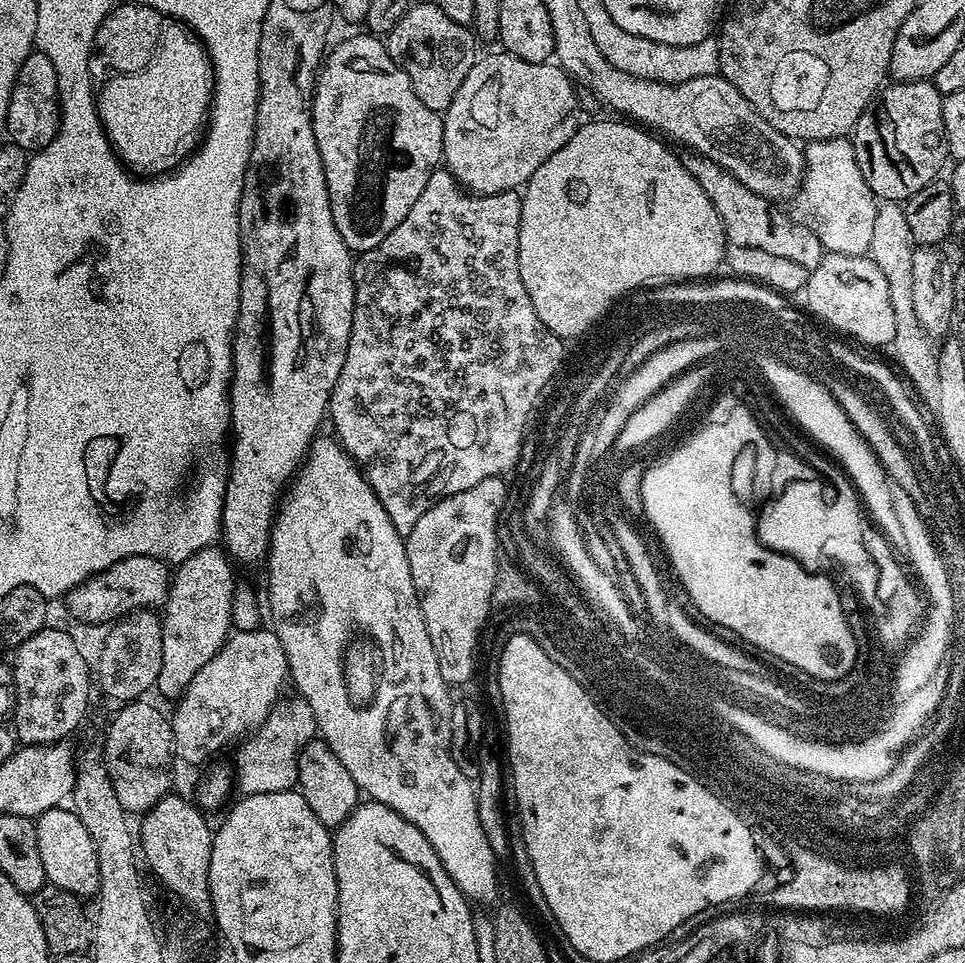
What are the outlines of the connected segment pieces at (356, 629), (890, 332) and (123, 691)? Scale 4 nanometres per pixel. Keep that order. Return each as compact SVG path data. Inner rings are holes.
M320 434L320 435L317 435L317 437L316 437L316 439L315 439L315 440L313 440L313 441L312 441L312 447L311 447L311 448L309 448L309 450L308 450L308 455L307 455L307 456L305 456L305 457L304 457L304 463L303 463L303 464L301 464L301 466L300 466L300 471L299 471L299 472L297 472L297 473L296 473L296 475L295 475L295 476L293 476L293 477L292 477L292 479L291 479L291 481L290 481L290 483L289 483L289 485L288 485L288 487L287 487L287 489L286 489L286 495L285 495L285 496L284 496L284 497L283 497L283 499L281 499L281 501L280 501L280 503L279 503L279 505L278 505L278 511L277 511L277 513L276 513L276 518L275 518L275 520L273 520L273 522L272 522L272 536L271 536L271 537L270 537L270 539L269 539L269 540L268 540L268 550L267 550L267 553L266 553L266 565L267 565L267 564L268 564L268 604L267 604L267 600L266 600L266 608L267 608L267 611L268 611L268 608L269 608L269 610L270 610L270 611L272 611L272 624L271 624L271 623L270 623L270 628L271 628L271 631L273 631L273 632L275 632L275 633L276 633L276 637L277 637L277 638L278 638L278 642L282 642L282 650L286 650L286 662L287 662L287 663L288 663L288 675L289 675L289 677L290 677L290 684L291 684L291 687L293 687L293 686L294 686L294 687L296 687L296 688L297 688L297 690L295 690L295 691L296 691L296 692L297 692L297 693L298 693L298 696L299 696L299 697L300 697L300 698L301 698L301 699L303 699L303 700L304 700L304 701L305 701L305 702L307 702L307 703L308 703L308 704L309 704L309 706L310 706L310 708L311 708L311 709L312 709L312 711L313 711L313 712L314 712L314 718L315 718L315 719L316 719L316 722L317 722L317 733L319 733L319 735L320 735L320 736L321 736L321 737L322 737L322 738L323 738L323 740L324 740L324 741L326 741L326 743L327 743L327 744L328 744L328 745L329 745L329 746L330 746L330 750L334 750L334 754L335 754L335 755L336 755L336 757L337 757L337 758L338 758L338 762L342 762L342 766L346 766L346 774L350 774L350 778L354 778L354 782L355 782L355 783L356 783L356 787L357 787L357 788L359 788L359 789L360 789L360 791L361 791L361 793L363 793L363 795L364 795L364 796L365 796L365 797L367 797L367 799L370 799L370 800L377 800L377 802L378 802L378 803L380 803L380 804L384 804L384 805L385 805L385 806L386 806L386 807L388 807L388 808L389 808L389 809L390 809L390 810L394 810L394 811L395 811L395 812L396 812L396 813L398 813L398 814L399 814L399 815L400 815L400 816L401 816L401 817L402 817L402 818L406 818L406 819L407 819L407 820L408 820L408 821L410 821L410 823L411 823L411 824L413 824L413 825L414 825L414 826L418 826L418 830L422 830L422 834L426 834L426 842L430 842L430 846L434 846L434 854L438 854L438 858L439 858L439 859L440 859L440 861L441 861L441 862L442 862L442 866L443 866L443 867L444 867L444 869L445 869L445 870L446 870L446 874L450 874L450 878L451 878L451 879L452 879L452 880L453 880L453 882L454 882L454 883L456 883L456 885L457 885L457 886L458 886L458 890L459 890L459 891L460 891L460 892L461 892L461 894L462 894L462 895L464 895L464 896L465 896L465 898L466 898L466 899L468 899L468 901L469 901L469 902L471 902L471 903L472 903L472 904L473 904L473 905L476 905L476 904L480 904L480 905L476 905L476 906L488 906L488 905L484 905L484 904L488 904L488 903L490 903L490 902L491 902L491 900L492 900L492 899L494 899L494 898L495 898L495 896L496 896L496 891L498 891L498 890L499 890L499 888L500 888L500 876L499 876L499 874L498 874L498 873L496 873L496 852L495 852L495 850L494 850L494 849L492 849L492 844L491 844L491 842L490 842L490 841L488 841L488 832L487 832L487 830L486 830L486 829L484 829L484 824L483 824L483 822L482 822L482 821L480 821L480 808L479 808L479 806L478 806L478 805L476 805L476 792L475 792L475 790L474 790L474 789L472 789L472 784L474 784L474 780L473 780L473 777L470 777L470 776L467 776L467 775L466 775L466 774L462 774L462 770L458 770L458 762L454 762L454 754L453 754L453 753L452 753L452 708L451 708L451 704L450 704L450 694L448 694L448 693L447 693L447 682L446 682L446 681L445 681L445 680L444 680L444 679L443 679L443 678L442 678L442 670L438 670L438 654L434 654L434 642L430 642L430 634L429 634L429 633L428 633L428 631L427 631L427 630L426 630L426 622L425 622L425 621L424 621L424 619L423 619L423 618L422 618L422 610L421 610L421 609L420 609L420 597L419 597L419 596L417 596L417 595L416 595L416 591L415 591L415 590L414 590L414 582L413 582L413 581L412 581L412 579L411 579L411 578L410 578L410 562L409 562L409 561L408 561L408 559L407 559L407 558L406 558L406 550L405 550L405 549L404 549L404 541L405 541L405 537L403 537L403 536L401 536L401 534L400 534L400 532L399 532L399 530L398 530L398 529L396 529L396 525L395 525L395 524L394 524L394 522L390 522L390 514L386 514L386 506L382 506L382 502L378 502L378 494L374 494L374 490L373 490L373 489L372 489L372 487L371 487L371 486L370 486L370 485L369 485L369 484L368 484L368 479L367 479L367 478L365 478L365 476L364 476L364 474L363 474L363 471L362 471L362 469L361 469L361 467L360 467L360 465L359 465L359 464L357 464L357 463L356 463L356 461L355 461L355 460L353 460L353 459L352 459L352 457L351 457L351 456L349 456L349 455L348 455L348 451L346 451L346 450L345 450L345 449L344 449L344 448L343 448L343 447L342 447L342 446L341 446L341 445L340 445L340 442L339 442L339 440L337 440L337 439L335 439L335 438L333 438L333 437L332 437L332 436L331 436L331 435L328 435L328 436L329 436L329 437L328 437L328 436L324 436L324 435L325 435L325 434Z
M833 252L825 255L808 279L811 291L809 304L827 316L832 323L862 336L870 346L891 345L894 338L894 306L890 306L890 290L882 270L867 255L847 256Z
M152 610L130 612L107 629L108 637L100 648L100 661L95 661L94 676L106 695L116 702L131 702L152 692L162 670L161 617Z

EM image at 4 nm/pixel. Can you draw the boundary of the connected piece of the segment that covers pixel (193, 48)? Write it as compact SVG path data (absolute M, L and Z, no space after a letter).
M175 18L169 19L160 31L156 53L145 68L127 72L124 76L112 74L105 80L108 81L98 88L96 113L100 115L100 125L104 128L108 143L133 173L144 178L159 178L176 171L200 147L212 107L212 89L216 86L216 75L212 72L212 59L208 56L204 43L188 25Z

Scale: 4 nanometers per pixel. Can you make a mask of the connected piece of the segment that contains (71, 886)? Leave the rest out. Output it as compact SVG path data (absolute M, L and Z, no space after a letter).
M68 806L51 808L35 817L35 822L45 881L81 898L95 897L100 891L98 854L86 826L82 826L76 813Z

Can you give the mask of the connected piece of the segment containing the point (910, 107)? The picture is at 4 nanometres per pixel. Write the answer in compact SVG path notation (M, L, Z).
M932 80L888 82L858 118L850 133L858 170L862 170L866 186L881 201L906 201L941 175L940 167L949 159L942 126L943 101Z

